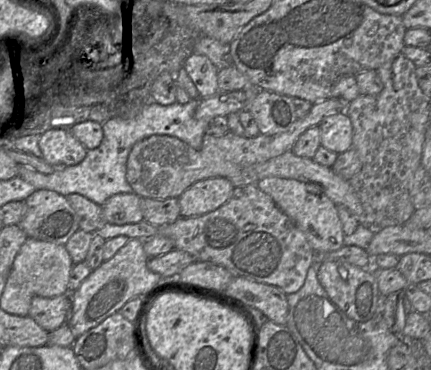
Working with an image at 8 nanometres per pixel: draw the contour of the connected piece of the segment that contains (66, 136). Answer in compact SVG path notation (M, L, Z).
M51 128L39 136L42 158L55 168L79 164L86 156L85 146L70 132L70 129Z

